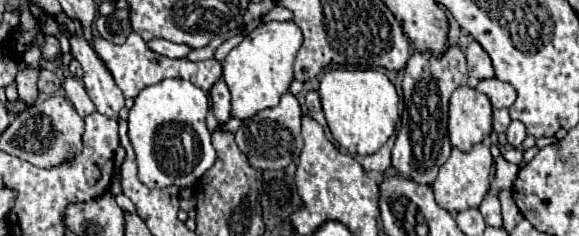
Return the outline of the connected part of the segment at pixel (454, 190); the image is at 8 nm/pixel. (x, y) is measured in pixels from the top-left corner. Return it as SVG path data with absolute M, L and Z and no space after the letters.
M485 143L475 145L469 153L463 153L453 147L451 157L439 169L439 175L433 183L437 205L449 213L459 213L459 211L465 211L471 207L479 207L483 197L487 195L487 189L489 189L491 169L493 169L493 157L491 157L491 151Z

